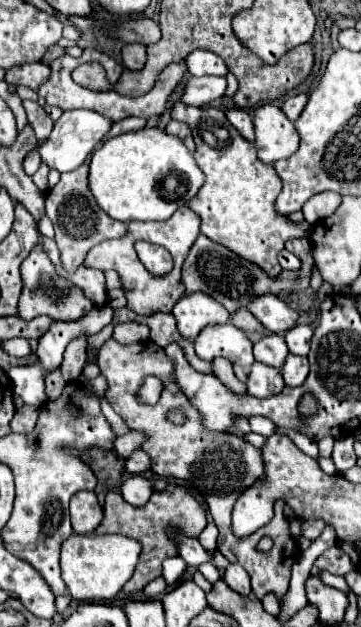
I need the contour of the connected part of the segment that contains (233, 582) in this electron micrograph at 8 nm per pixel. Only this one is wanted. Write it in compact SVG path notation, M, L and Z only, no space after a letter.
M229 564L225 570L223 580L239 594L249 596L251 594L251 582L249 582L249 574L245 572L245 568L241 564Z

